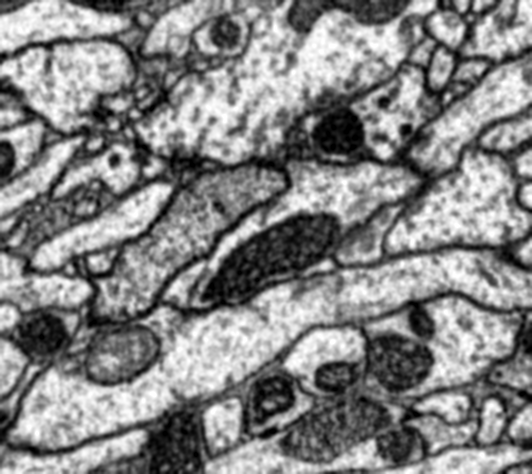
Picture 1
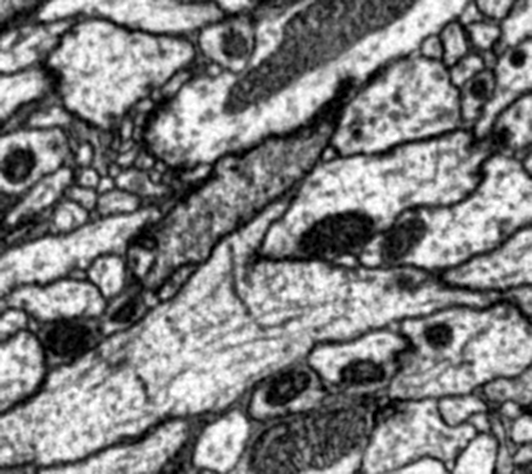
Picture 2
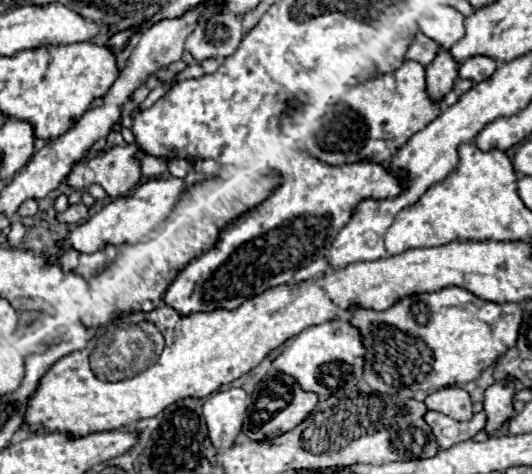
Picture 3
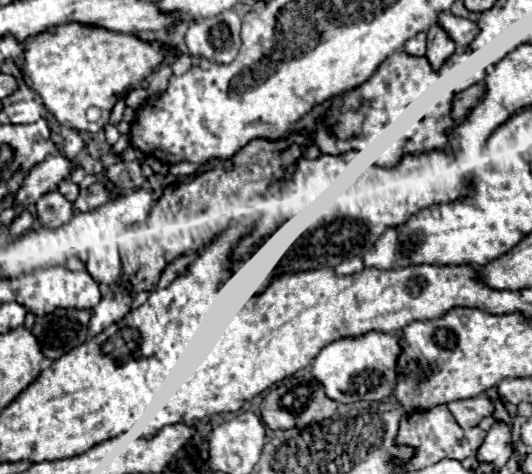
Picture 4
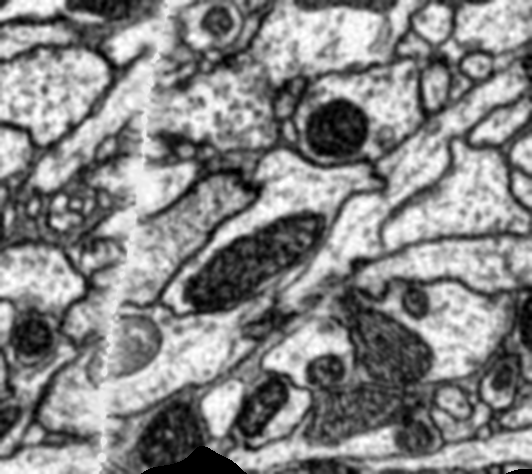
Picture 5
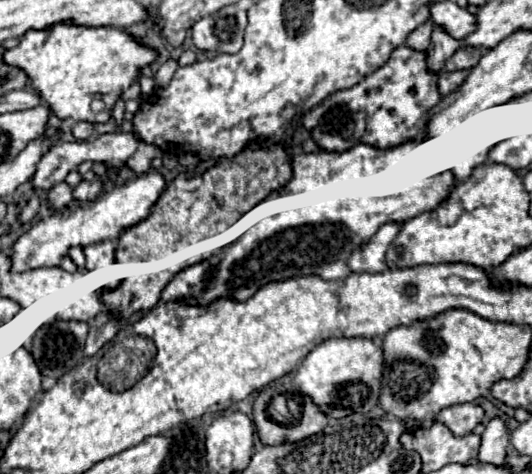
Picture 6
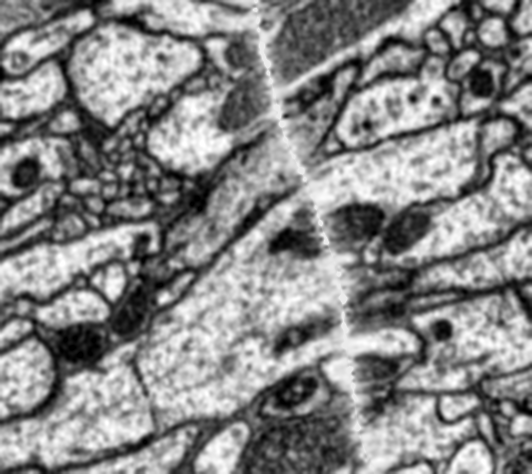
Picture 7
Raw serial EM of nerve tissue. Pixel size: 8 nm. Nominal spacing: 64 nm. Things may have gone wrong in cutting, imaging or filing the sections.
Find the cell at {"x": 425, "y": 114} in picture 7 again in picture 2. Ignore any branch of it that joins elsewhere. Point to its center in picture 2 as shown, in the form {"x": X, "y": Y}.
{"x": 413, "y": 100}

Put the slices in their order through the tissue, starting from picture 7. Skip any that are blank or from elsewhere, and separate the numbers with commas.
7, 2, 4, 6, 1, 3, 5

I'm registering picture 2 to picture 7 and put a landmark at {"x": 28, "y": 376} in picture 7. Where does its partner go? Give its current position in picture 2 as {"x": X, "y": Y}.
{"x": 27, "y": 371}

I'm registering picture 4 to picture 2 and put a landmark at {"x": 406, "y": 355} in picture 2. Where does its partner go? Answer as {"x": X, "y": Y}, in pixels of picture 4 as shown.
{"x": 419, "y": 360}

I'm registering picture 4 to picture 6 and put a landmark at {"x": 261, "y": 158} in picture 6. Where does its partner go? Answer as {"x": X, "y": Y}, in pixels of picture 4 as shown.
{"x": 253, "y": 163}

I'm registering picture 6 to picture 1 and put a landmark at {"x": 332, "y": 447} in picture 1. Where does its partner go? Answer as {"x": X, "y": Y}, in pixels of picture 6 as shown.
{"x": 342, "y": 469}

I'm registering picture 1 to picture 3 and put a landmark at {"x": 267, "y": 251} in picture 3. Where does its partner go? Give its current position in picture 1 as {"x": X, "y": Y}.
{"x": 263, "y": 254}

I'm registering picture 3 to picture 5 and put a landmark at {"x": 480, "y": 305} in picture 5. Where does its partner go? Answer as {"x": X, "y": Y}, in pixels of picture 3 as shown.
{"x": 483, "y": 309}

